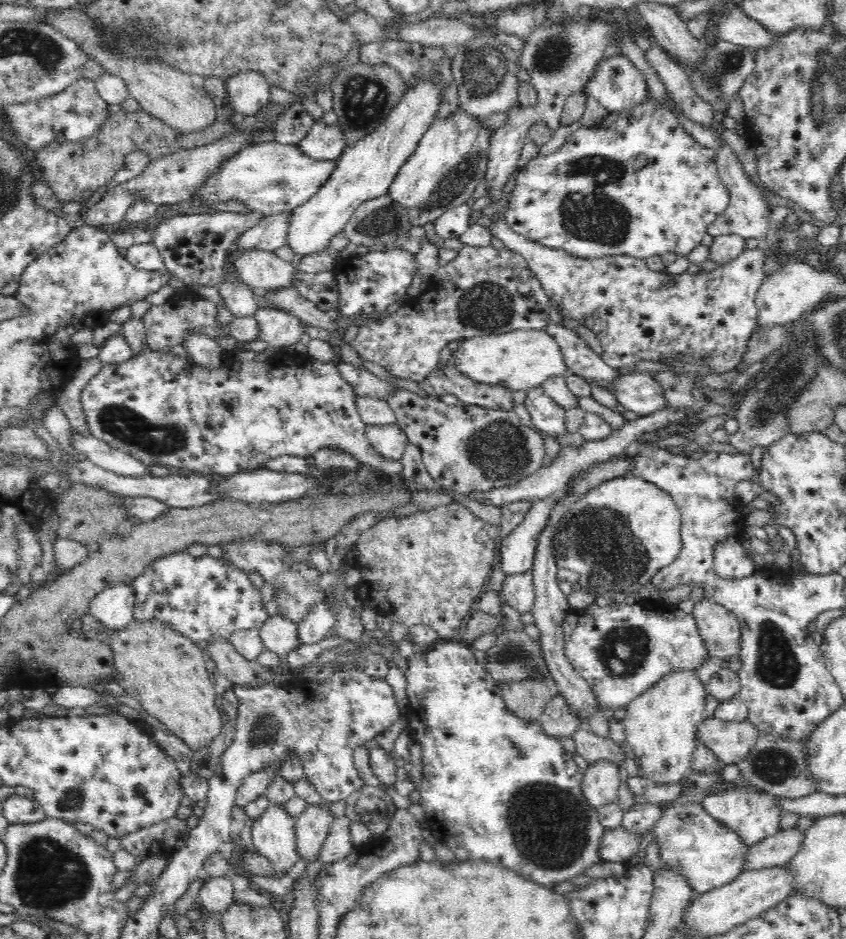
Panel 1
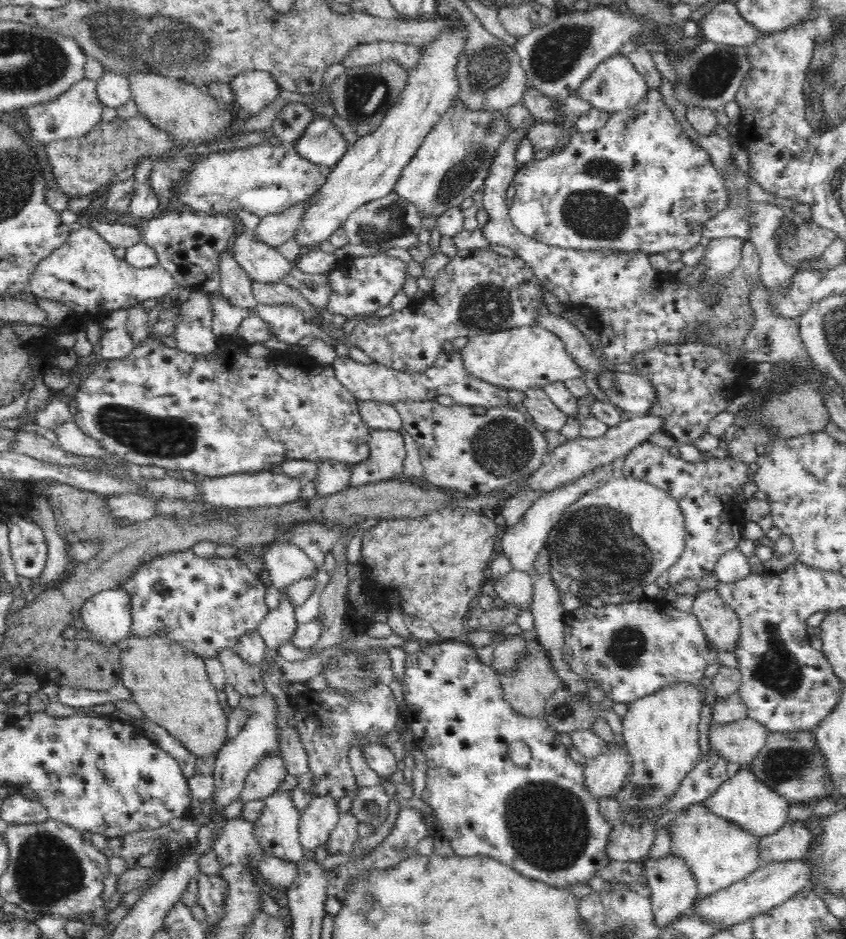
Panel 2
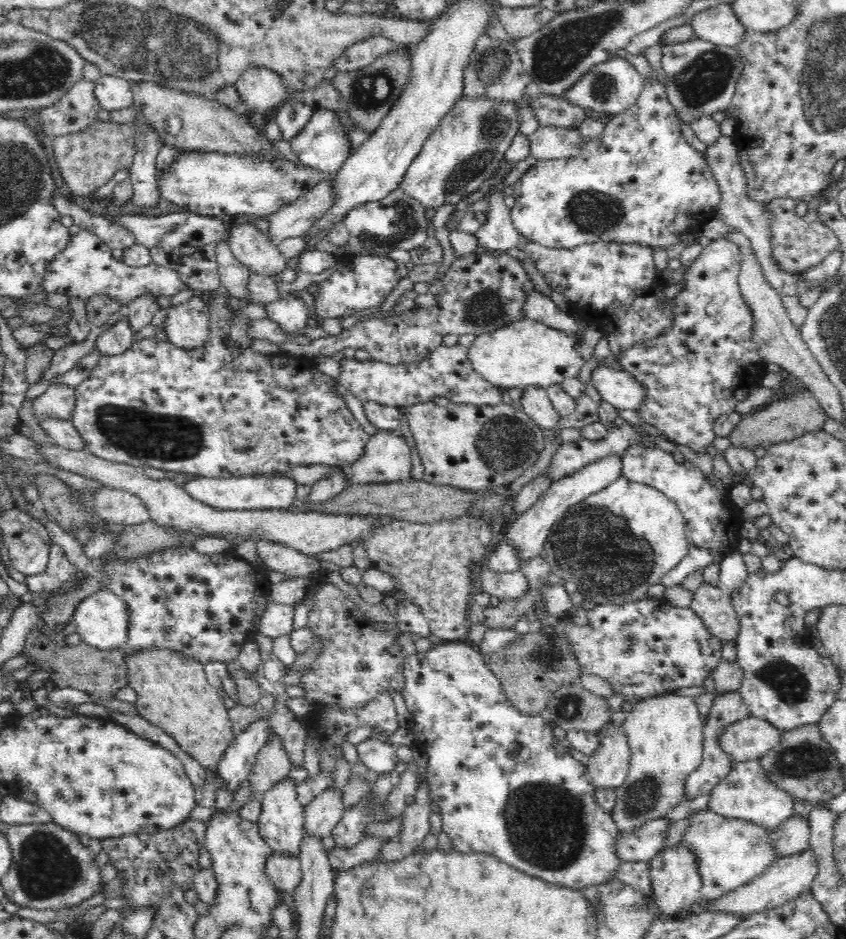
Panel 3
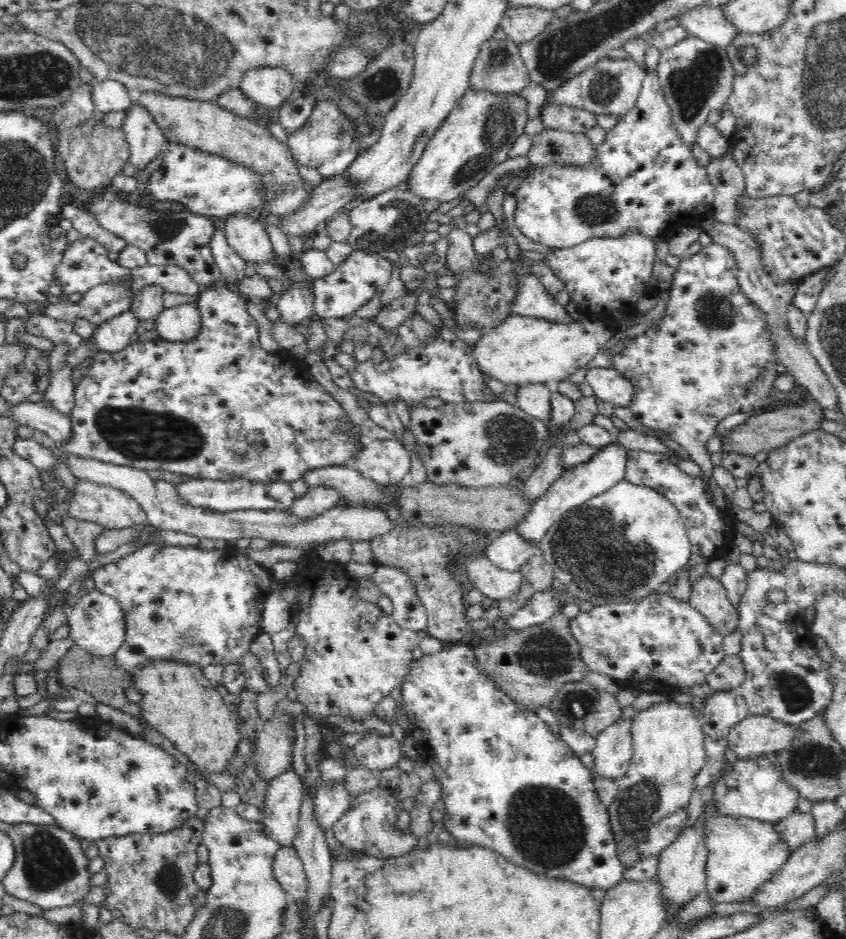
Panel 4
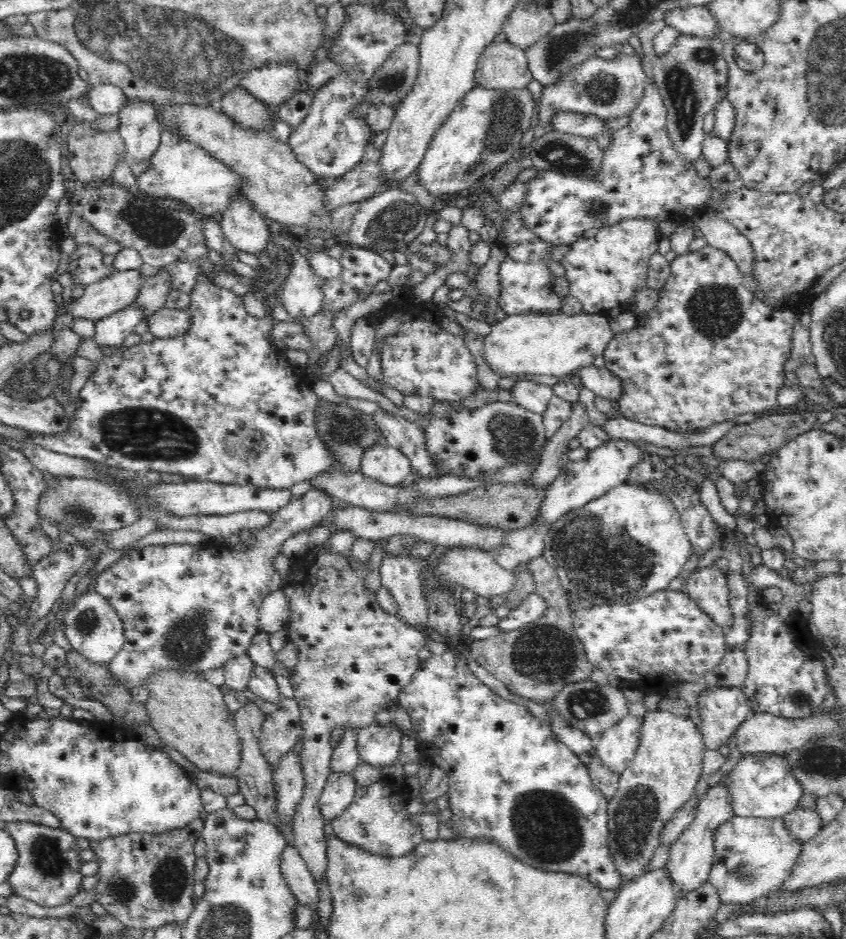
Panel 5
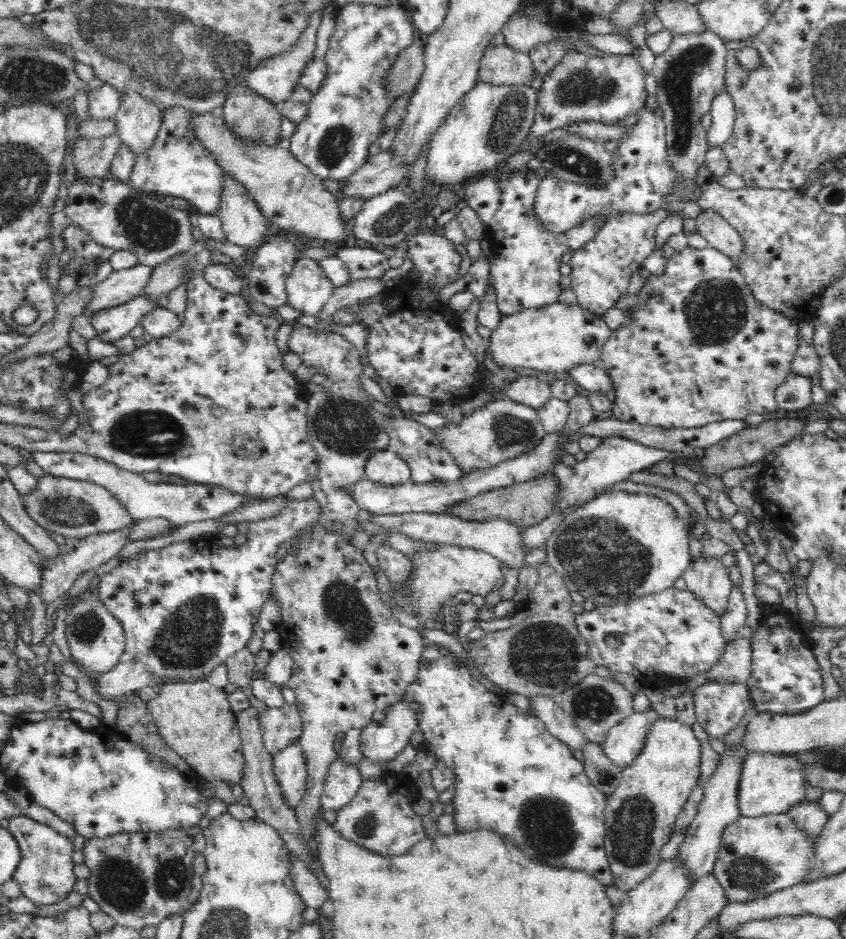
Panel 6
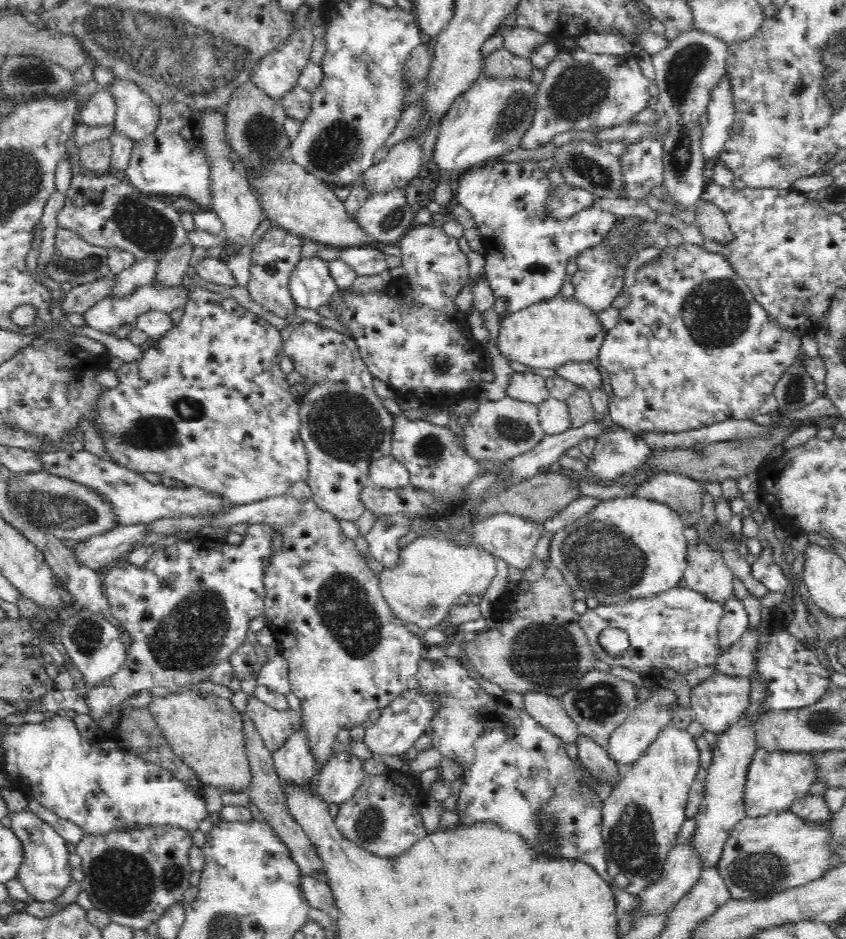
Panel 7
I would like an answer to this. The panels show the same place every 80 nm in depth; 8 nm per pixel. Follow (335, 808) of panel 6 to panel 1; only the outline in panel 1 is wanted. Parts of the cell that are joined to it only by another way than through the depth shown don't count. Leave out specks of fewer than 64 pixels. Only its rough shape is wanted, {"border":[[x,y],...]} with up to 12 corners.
{"border":[[329,801],[295,819],[296,852],[316,862],[334,820]]}

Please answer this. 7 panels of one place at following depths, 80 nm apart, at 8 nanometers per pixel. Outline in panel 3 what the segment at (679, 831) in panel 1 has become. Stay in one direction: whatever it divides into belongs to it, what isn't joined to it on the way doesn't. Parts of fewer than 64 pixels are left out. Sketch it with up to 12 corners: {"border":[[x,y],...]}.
{"border":[[709,808],[679,844],[701,897],[746,884],[777,856],[770,833]]}

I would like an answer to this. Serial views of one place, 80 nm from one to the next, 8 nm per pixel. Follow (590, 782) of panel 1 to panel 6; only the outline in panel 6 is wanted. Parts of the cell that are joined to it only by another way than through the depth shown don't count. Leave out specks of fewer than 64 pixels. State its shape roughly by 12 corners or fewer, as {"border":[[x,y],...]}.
{"border":[[635,711],[601,742],[604,756],[624,770],[640,754],[660,711]]}

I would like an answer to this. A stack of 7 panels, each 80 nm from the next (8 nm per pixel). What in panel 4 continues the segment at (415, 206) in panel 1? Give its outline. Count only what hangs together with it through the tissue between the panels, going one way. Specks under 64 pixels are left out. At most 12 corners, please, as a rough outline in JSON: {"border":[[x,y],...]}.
{"border":[[469,89],[407,178],[463,197],[525,135],[521,94]]}

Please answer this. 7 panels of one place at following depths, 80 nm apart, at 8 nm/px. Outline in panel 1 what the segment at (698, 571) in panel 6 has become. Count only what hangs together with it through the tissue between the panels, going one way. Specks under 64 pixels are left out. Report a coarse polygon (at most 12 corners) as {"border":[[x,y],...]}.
{"border":[[708,599],[692,612],[707,656],[738,662],[741,629]]}

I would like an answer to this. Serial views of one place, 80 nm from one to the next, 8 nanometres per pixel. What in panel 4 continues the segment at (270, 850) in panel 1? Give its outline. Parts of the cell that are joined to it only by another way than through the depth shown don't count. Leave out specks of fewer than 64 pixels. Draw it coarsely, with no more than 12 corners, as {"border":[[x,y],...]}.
{"border":[[292,766],[268,783],[261,823],[282,848],[298,839],[304,782]]}

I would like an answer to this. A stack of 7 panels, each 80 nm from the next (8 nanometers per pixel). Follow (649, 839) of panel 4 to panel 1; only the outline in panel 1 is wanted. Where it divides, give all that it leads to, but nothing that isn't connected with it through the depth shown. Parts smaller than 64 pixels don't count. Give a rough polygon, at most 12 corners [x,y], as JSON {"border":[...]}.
{"border":[[621,826],[604,832],[598,858],[628,862],[638,852],[642,835]]}

